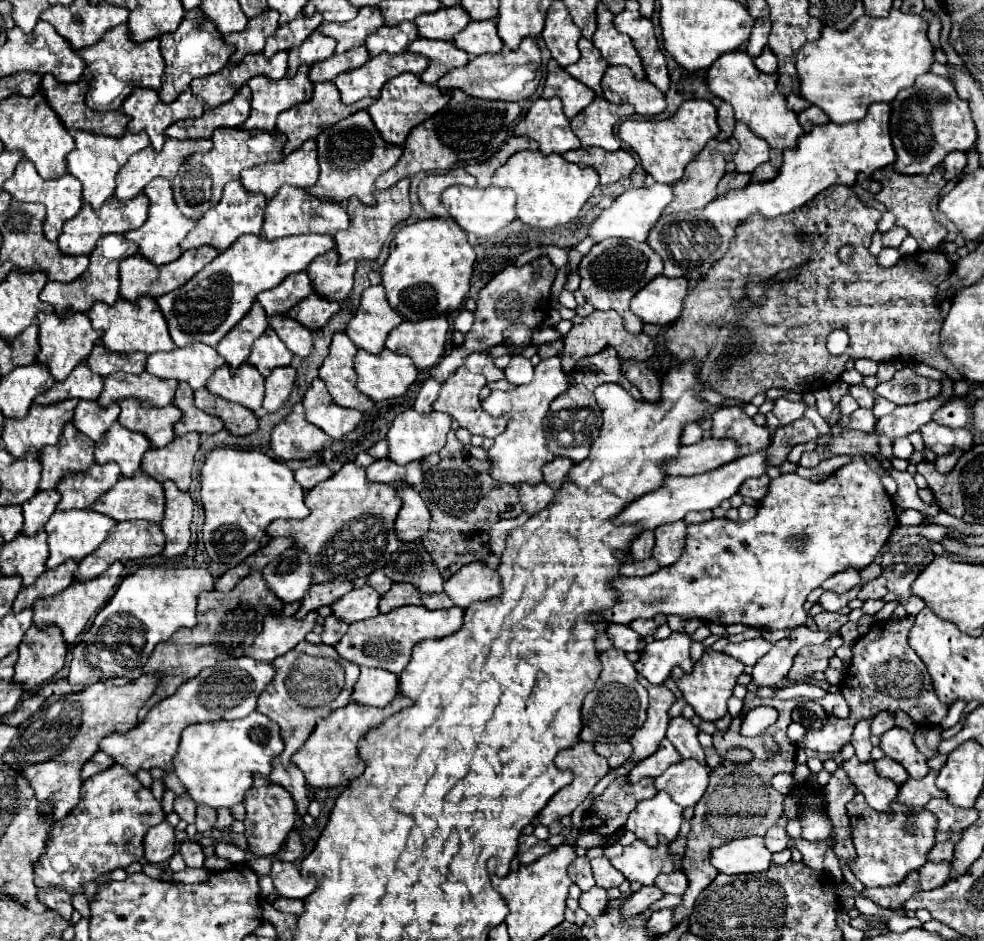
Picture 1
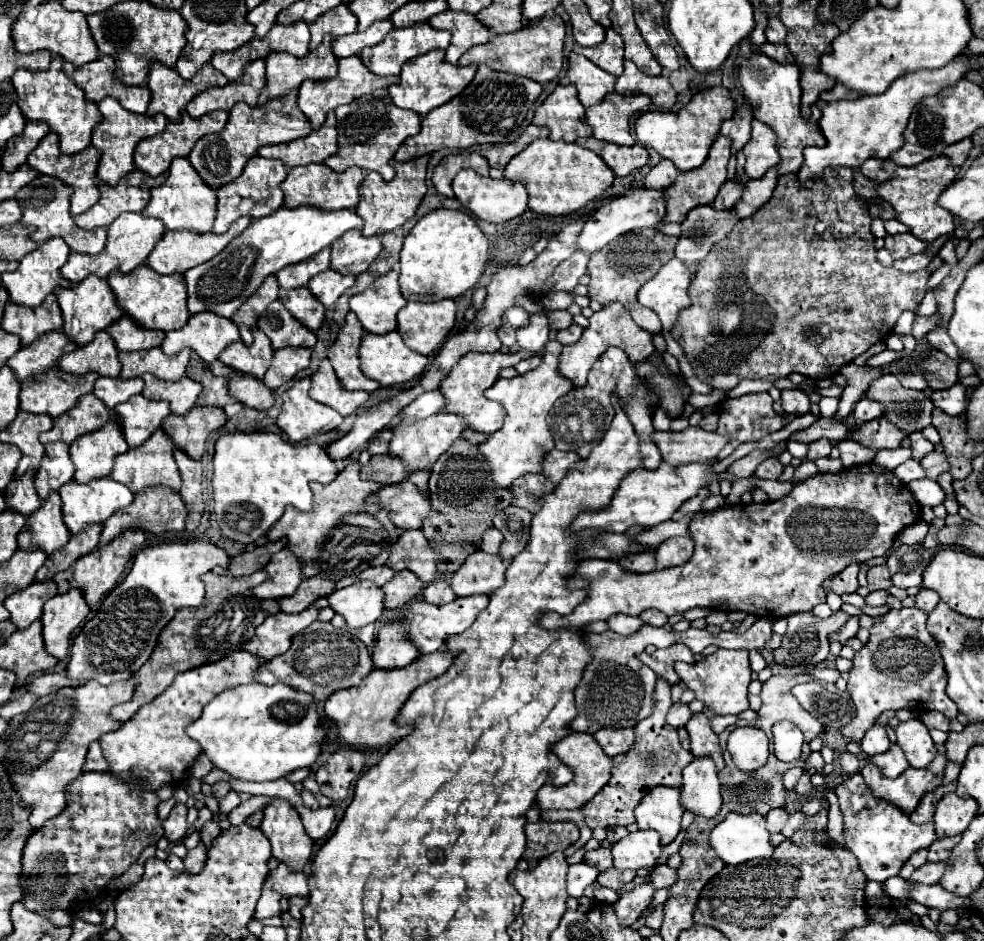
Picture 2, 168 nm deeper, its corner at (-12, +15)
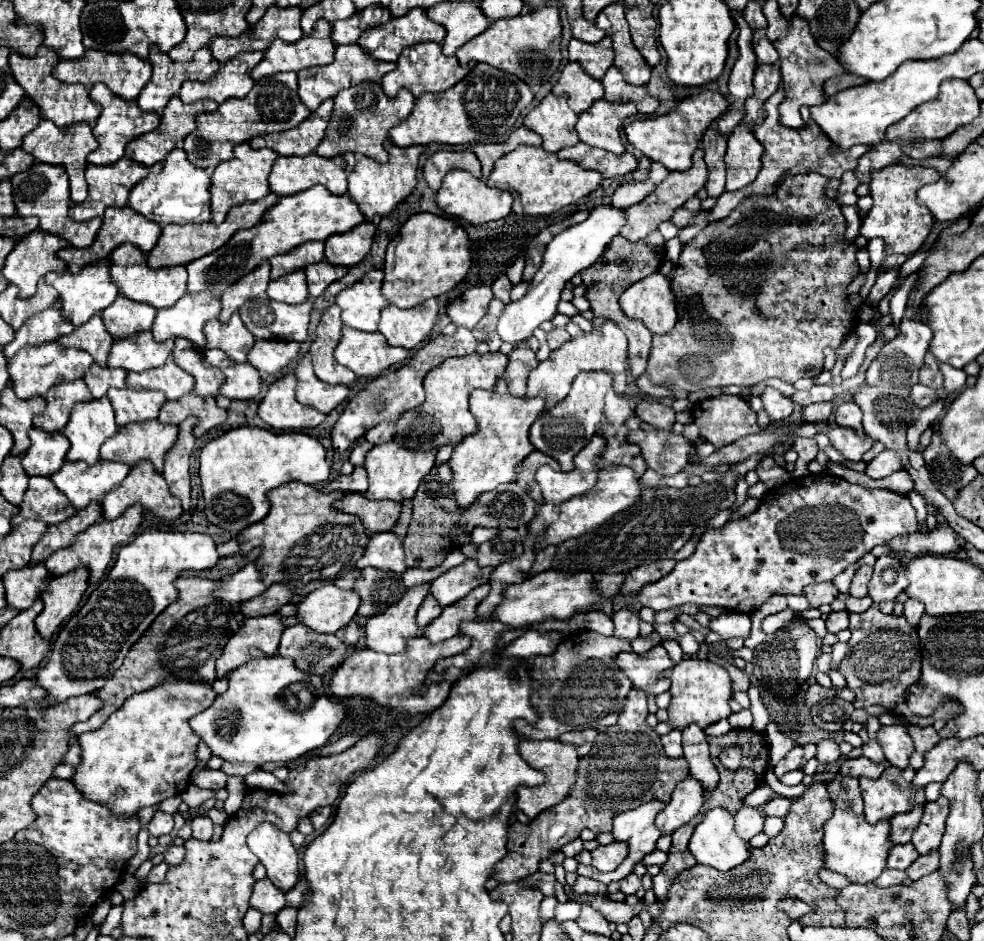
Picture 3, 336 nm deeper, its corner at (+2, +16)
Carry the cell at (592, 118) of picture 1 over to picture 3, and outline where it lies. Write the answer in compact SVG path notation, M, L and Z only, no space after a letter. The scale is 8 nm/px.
M596 100L586 112L578 114L576 132L580 136L580 142L604 148L614 154L624 152L624 144L620 138L620 128L626 118L634 116L636 104L634 102L608 102L608 100Z

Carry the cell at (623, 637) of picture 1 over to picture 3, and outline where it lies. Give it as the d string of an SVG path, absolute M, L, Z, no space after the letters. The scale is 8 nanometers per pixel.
M592 610L586 614L586 628L594 630L602 636L612 636L614 634L614 622L612 616L600 612L600 610Z

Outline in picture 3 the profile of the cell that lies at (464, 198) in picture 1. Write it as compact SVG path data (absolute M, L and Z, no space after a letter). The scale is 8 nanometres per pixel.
M452 170L452 172L448 172L444 176L442 188L436 194L436 202L450 216L464 218L470 224L486 224L486 222L492 222L492 220L506 218L512 212L514 198L512 198L512 194L508 190L490 188L486 182L474 178L472 174L468 174L464 170Z

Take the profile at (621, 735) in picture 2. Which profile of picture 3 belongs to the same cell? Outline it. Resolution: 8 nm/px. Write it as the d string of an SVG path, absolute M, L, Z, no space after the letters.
M576 730L576 732L566 732L564 736L560 736L560 740L574 744L578 748L578 754L586 756L590 752L596 736L598 736L596 730Z

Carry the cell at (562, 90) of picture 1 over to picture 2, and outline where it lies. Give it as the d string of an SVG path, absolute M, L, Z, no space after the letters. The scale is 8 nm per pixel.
M572 53L568 59L568 73L562 79L562 83L576 85L580 103L586 107L592 107L600 103L608 93L614 91L616 77L602 71L598 65L594 65L586 57Z

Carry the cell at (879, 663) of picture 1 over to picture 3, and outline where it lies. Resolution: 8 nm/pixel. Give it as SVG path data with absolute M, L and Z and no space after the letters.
M872 604L862 614L850 612L850 632L850 650L840 662L838 670L856 696L852 704L856 708L880 704L886 710L894 710L898 704L906 704L908 688L922 676L922 656L916 628L910 626L904 616L882 614L878 604Z

